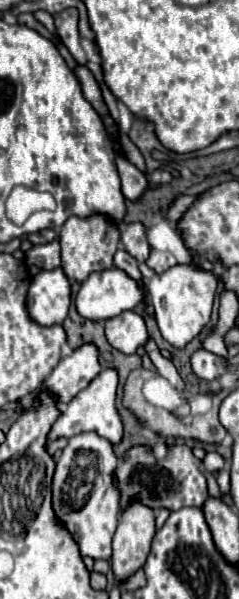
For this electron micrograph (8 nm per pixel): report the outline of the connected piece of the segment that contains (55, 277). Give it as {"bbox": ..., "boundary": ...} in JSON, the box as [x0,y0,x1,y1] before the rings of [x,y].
{"bbox":[27,269,71,325],"boundary":[[[63,269],[39,271],[27,293],[27,313],[39,325],[57,325],[67,317],[71,303],[69,279]]]}

